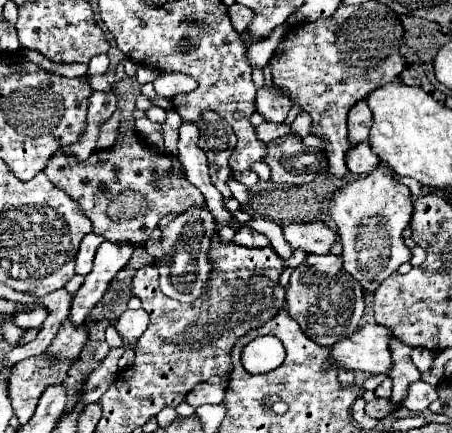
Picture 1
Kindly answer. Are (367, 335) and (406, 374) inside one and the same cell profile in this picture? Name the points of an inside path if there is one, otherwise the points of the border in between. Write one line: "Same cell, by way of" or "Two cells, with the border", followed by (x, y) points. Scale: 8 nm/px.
Two cells, with the border (388, 375), (388, 372), (390, 372), (392, 367), (392, 355), (390, 352), (389, 341), (393, 335)

